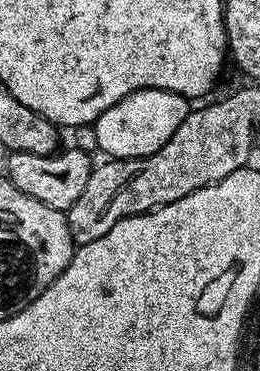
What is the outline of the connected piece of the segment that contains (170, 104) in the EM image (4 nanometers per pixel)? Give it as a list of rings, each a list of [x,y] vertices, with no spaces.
[[[142,88],[109,106],[105,114],[98,116],[93,125],[95,140],[99,148],[108,157],[116,160],[135,160],[139,156],[157,154],[173,134],[177,134],[177,126],[185,122],[192,105],[188,97],[161,90],[160,88]]]

